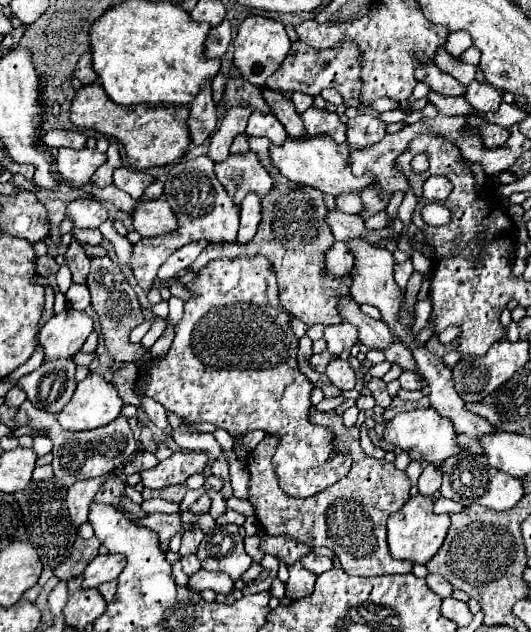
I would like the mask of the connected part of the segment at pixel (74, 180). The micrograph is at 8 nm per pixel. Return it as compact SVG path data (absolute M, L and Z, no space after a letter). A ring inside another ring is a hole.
M59 148L57 150L57 170L59 174L73 186L73 188L85 188L93 176L93 172L105 164L107 156L101 154L97 148Z

